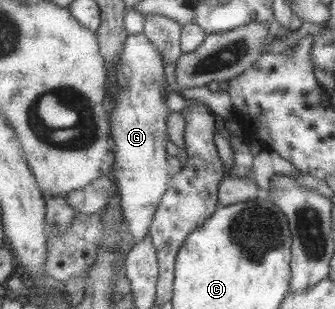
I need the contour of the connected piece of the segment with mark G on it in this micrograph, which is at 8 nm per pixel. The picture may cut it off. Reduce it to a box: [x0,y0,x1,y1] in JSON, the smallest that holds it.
[111,32,173,242]

